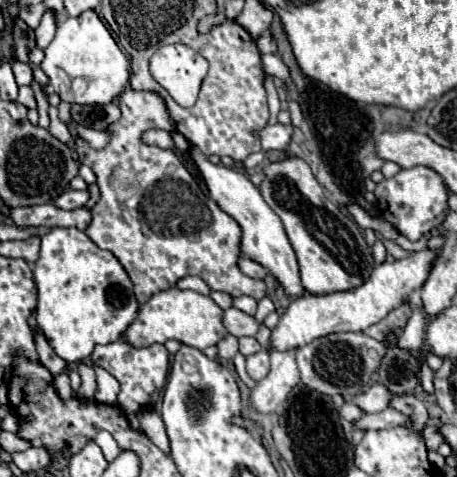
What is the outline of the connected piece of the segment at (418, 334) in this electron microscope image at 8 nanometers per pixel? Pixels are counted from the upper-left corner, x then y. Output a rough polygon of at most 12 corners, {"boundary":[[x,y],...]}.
{"boundary":[[411,294],[411,318],[397,344],[425,350],[425,314],[421,296]]}

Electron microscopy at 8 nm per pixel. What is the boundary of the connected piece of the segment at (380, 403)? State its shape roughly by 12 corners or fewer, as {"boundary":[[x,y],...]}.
{"boundary":[[373,384],[369,394],[353,396],[351,402],[363,412],[381,412],[389,406],[391,392]]}

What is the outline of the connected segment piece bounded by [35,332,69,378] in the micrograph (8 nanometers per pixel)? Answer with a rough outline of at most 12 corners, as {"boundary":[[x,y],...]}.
{"boundary":[[41,332],[35,338],[41,364],[53,378],[69,370]]}

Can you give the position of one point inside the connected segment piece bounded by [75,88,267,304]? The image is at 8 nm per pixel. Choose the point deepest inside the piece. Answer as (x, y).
(162, 230)

